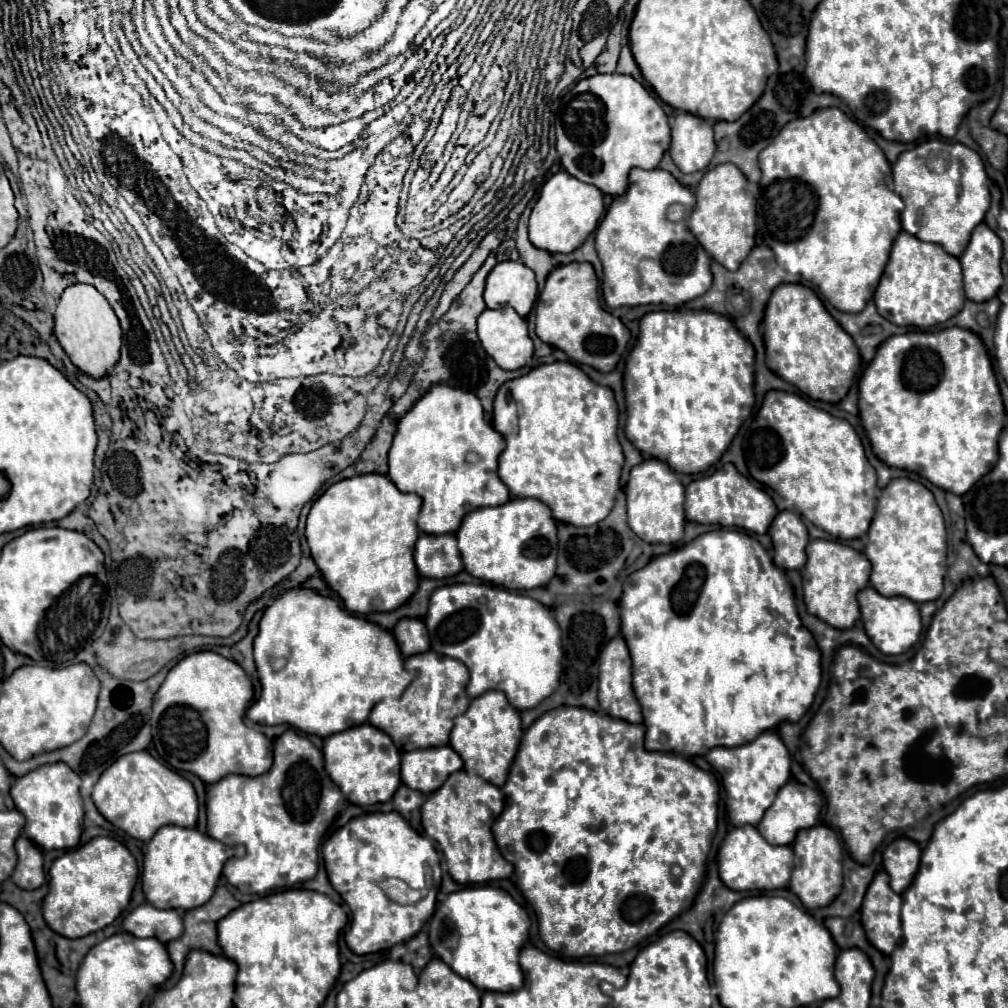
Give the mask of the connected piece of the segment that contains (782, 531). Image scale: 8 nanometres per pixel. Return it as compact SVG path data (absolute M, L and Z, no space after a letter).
M780 511L768 533L774 545L774 563L780 569L802 569L806 565L808 531L796 513Z

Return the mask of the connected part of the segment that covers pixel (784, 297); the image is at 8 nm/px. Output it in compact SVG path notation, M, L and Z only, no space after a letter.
M780 285L774 289L764 315L764 345L766 345L766 365L780 375L784 381L798 387L804 395L814 401L838 403L846 397L852 387L854 375L860 369L860 353L852 337L832 319L818 295L804 285Z

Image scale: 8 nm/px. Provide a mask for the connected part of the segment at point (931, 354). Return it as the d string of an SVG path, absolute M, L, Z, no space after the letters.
M968 329L910 331L888 337L858 383L858 409L874 455L888 467L912 471L932 485L964 495L998 461L998 435L1006 423L992 361L980 337Z

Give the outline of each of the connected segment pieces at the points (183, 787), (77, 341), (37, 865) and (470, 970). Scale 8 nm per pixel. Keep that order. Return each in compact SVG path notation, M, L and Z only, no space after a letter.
M148 751L128 753L107 768L94 783L91 798L114 827L140 841L148 841L164 825L196 827L198 801L192 783L156 761Z
M82 283L70 285L58 301L54 321L56 321L54 331L62 349L82 373L100 379L108 375L108 371L118 363L122 329L106 297L98 293L92 285L82 285Z
M18 837L16 853L18 853L18 863L12 873L12 881L22 889L38 889L44 883L40 849L30 839Z
M466 887L442 901L428 925L430 947L456 975L474 983L480 991L518 991L524 975L518 953L528 939L528 913L498 887Z

